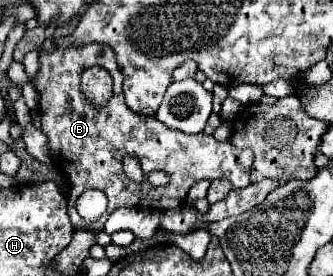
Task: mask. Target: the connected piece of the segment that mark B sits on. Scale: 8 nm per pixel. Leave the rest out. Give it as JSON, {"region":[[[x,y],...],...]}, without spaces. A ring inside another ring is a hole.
{"region":[[[83,44],[71,48],[53,48],[51,52],[39,50],[39,72],[31,80],[35,90],[39,92],[39,110],[43,114],[43,134],[49,138],[53,164],[59,162],[59,168],[69,176],[69,218],[75,228],[93,228],[101,230],[107,216],[119,206],[143,206],[165,212],[169,208],[177,208],[185,202],[189,188],[199,180],[215,180],[227,178],[233,182],[233,188],[245,188],[249,184],[249,168],[253,164],[253,154],[245,150],[237,150],[231,142],[217,142],[209,134],[189,136],[185,132],[169,130],[157,118],[137,116],[133,110],[125,106],[123,100],[123,80],[115,62],[115,54],[105,44]],[[101,66],[113,76],[113,96],[107,104],[95,106],[91,104],[81,90],[81,74],[85,68]],[[125,156],[135,156],[143,168],[143,180],[133,182],[121,170],[121,160]],[[161,170],[171,178],[167,186],[151,186],[147,180],[149,172]],[[87,190],[101,190],[109,204],[105,216],[97,222],[81,222],[81,216],[75,208],[77,198]]]}

